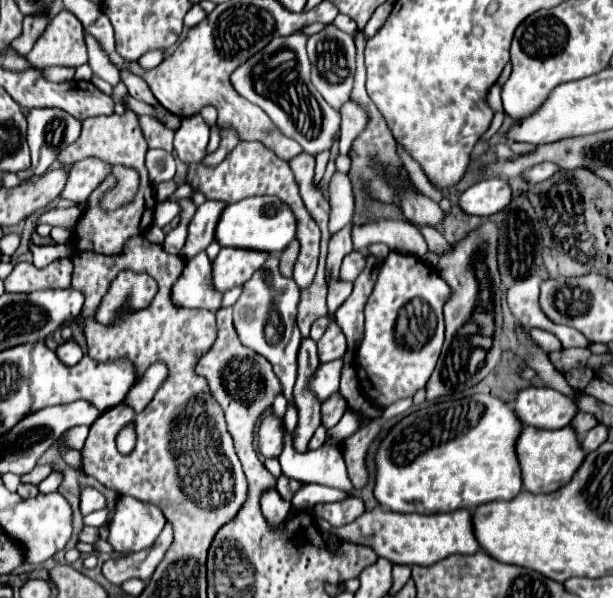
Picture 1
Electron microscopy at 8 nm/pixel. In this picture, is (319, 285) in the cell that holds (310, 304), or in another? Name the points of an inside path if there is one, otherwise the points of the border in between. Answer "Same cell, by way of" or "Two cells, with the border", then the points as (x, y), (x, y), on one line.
Same cell, by way of (317, 295)

